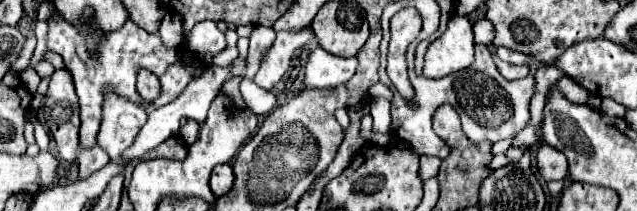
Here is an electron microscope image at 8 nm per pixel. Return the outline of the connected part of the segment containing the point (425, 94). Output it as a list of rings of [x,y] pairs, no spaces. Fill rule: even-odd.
[[[477,44],[475,46],[475,62],[457,74],[451,74],[441,80],[429,80],[421,78],[415,72],[415,50],[407,56],[409,64],[409,80],[415,91],[412,102],[407,102],[399,92],[393,92],[393,102],[391,102],[391,116],[393,116],[393,134],[407,142],[419,156],[437,156],[437,158],[447,158],[449,148],[447,144],[433,132],[431,128],[431,116],[433,112],[443,106],[451,104],[457,108],[463,124],[463,134],[471,142],[499,142],[505,138],[513,138],[519,134],[527,124],[529,124],[529,104],[535,94],[535,76],[529,74],[521,80],[505,80],[493,60],[493,54],[487,46]]]

